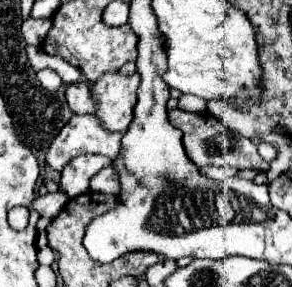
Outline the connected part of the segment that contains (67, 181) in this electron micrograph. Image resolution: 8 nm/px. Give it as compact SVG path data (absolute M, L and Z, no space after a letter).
M86 154L74 157L64 169L62 169L62 179L60 187L66 191L66 195L76 197L88 191L88 181L94 173L98 173L102 167L106 167L110 159L104 155Z

